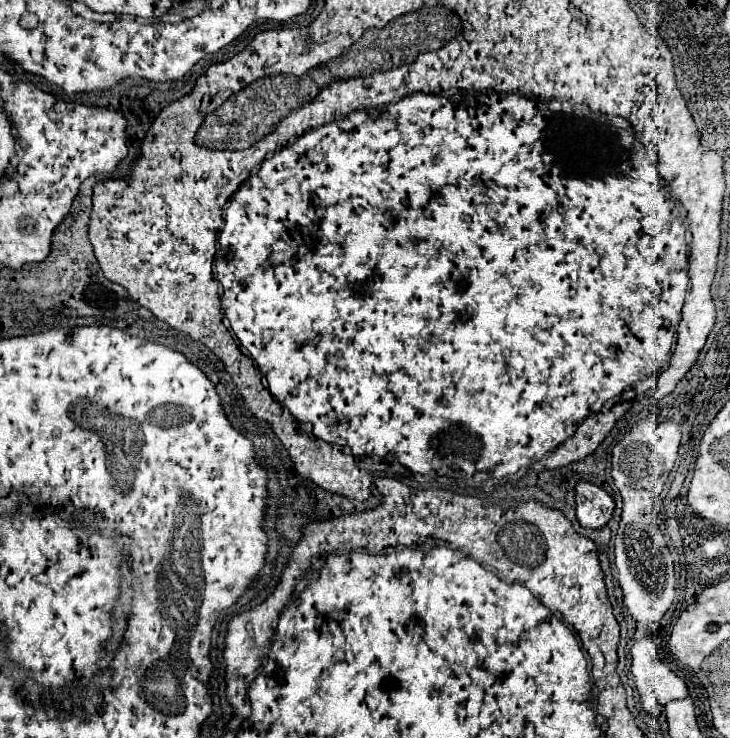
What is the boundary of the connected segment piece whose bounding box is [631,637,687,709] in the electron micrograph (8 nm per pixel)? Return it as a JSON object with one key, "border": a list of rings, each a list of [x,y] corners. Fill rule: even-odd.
{"border":[[[643,637],[631,647],[631,673],[643,709],[647,701],[667,705],[673,699],[687,697],[685,681],[659,659],[657,645],[651,637]]]}

